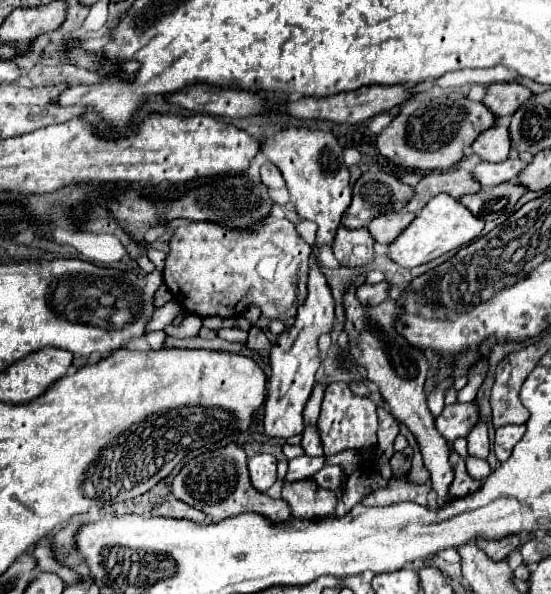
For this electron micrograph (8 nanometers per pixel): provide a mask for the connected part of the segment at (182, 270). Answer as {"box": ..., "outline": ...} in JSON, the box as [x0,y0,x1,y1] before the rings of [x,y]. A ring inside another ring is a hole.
{"box":[163,217,311,321],"outline":[[[269,217],[265,221],[265,225],[261,225],[261,229],[253,229],[253,233],[231,231],[231,229],[219,227],[215,223],[199,221],[199,223],[187,225],[187,227],[179,227],[175,231],[169,247],[171,247],[171,253],[167,255],[165,269],[163,269],[165,285],[169,287],[173,299],[177,299],[181,307],[189,309],[195,315],[239,317],[239,315],[231,315],[231,313],[241,313],[249,305],[257,305],[257,307],[261,307],[263,317],[287,321],[297,315],[297,307],[305,301],[305,293],[307,293],[305,285],[307,285],[307,273],[309,273],[311,247],[299,237],[299,233],[295,231],[295,225],[287,219]],[[267,259],[277,259],[271,279],[261,277],[257,271],[257,265],[267,265]]]}

